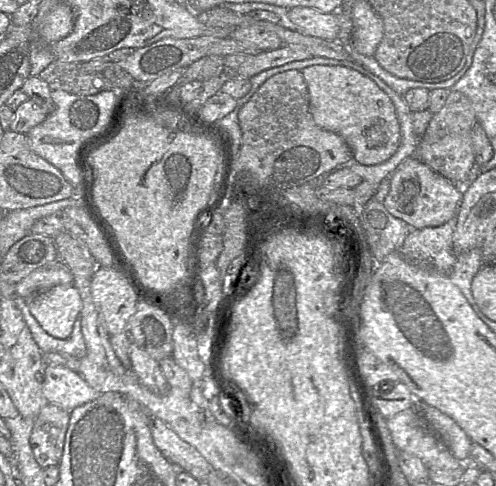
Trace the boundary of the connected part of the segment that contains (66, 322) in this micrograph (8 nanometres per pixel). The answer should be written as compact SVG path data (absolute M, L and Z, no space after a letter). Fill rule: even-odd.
M73 284L40 292L27 300L27 303L42 328L59 339L71 335L83 308L81 294Z

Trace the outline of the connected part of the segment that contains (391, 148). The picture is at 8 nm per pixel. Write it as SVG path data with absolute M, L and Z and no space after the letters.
M313 65L301 72L314 122L322 129L340 135L358 163L377 165L395 154L401 139L400 124L393 102L377 84L360 72L343 66Z

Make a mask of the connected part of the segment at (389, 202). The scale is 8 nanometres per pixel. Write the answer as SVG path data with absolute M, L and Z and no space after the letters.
M416 156L404 159L387 178L390 178L390 190L383 204L392 216L407 223L412 230L438 227L457 216L463 187L435 172Z

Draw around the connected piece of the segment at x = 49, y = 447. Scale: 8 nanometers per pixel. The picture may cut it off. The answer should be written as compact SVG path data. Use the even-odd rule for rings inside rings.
M48 403L35 418L30 444L37 463L45 469L59 465L64 451L70 411Z

